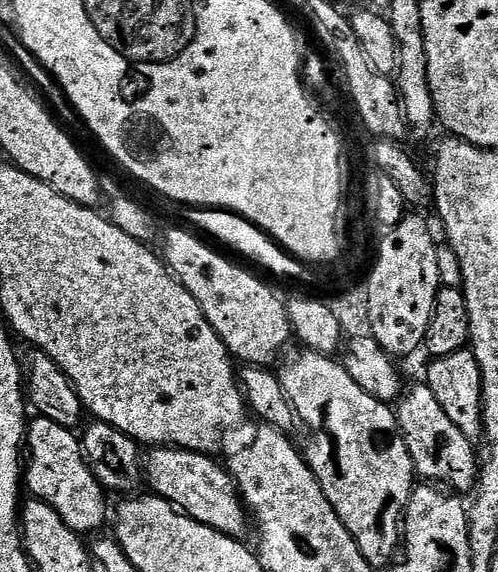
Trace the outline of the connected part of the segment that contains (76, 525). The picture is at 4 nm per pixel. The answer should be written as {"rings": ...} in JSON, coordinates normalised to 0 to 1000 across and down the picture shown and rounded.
{"rings":[[[96,731],[60,733],[50,760],[52,785],[62,785],[62,816],[50,822],[50,850],[80,878],[94,878],[153,934],[177,937],[207,920],[215,906],[215,871],[191,836],[183,813],[167,799],[167,783],[151,752],[133,752]]]}

